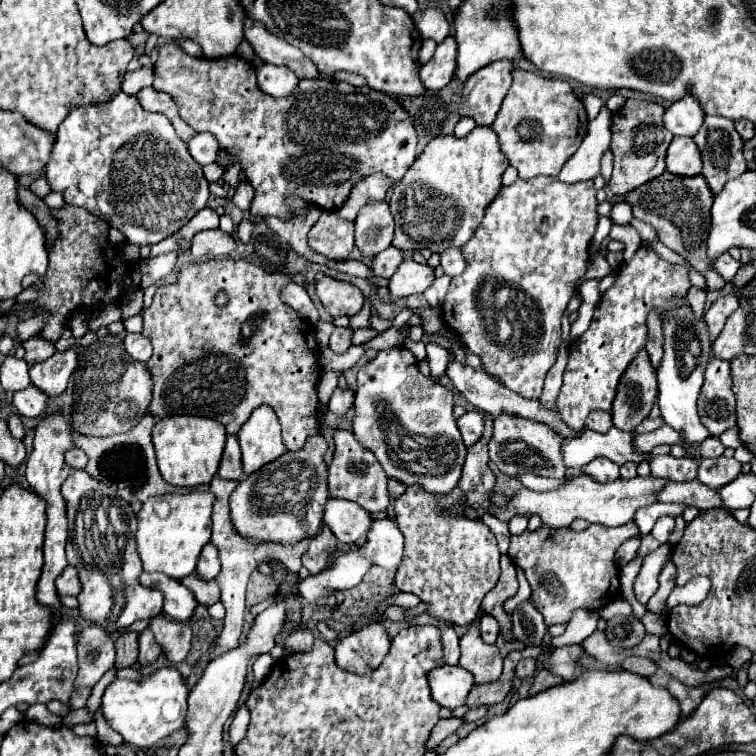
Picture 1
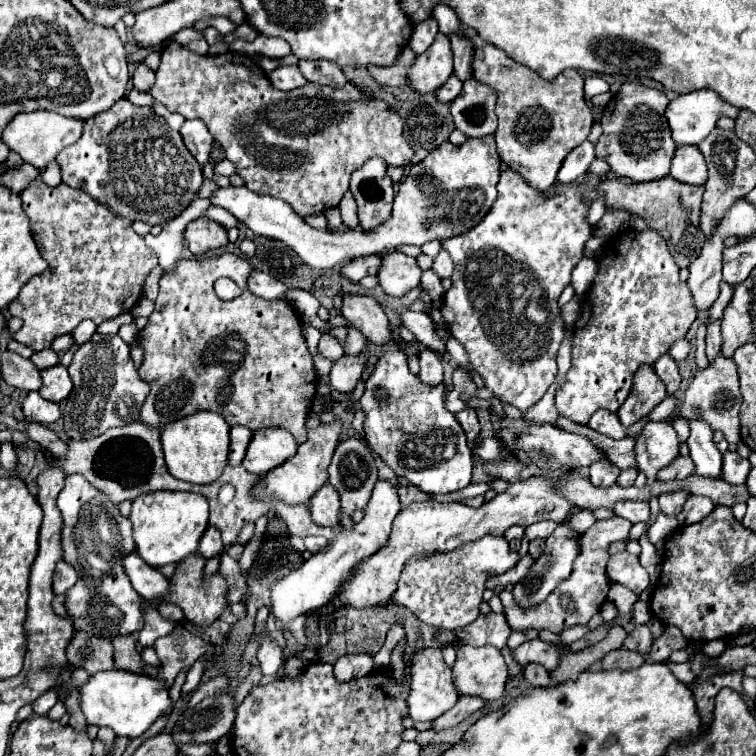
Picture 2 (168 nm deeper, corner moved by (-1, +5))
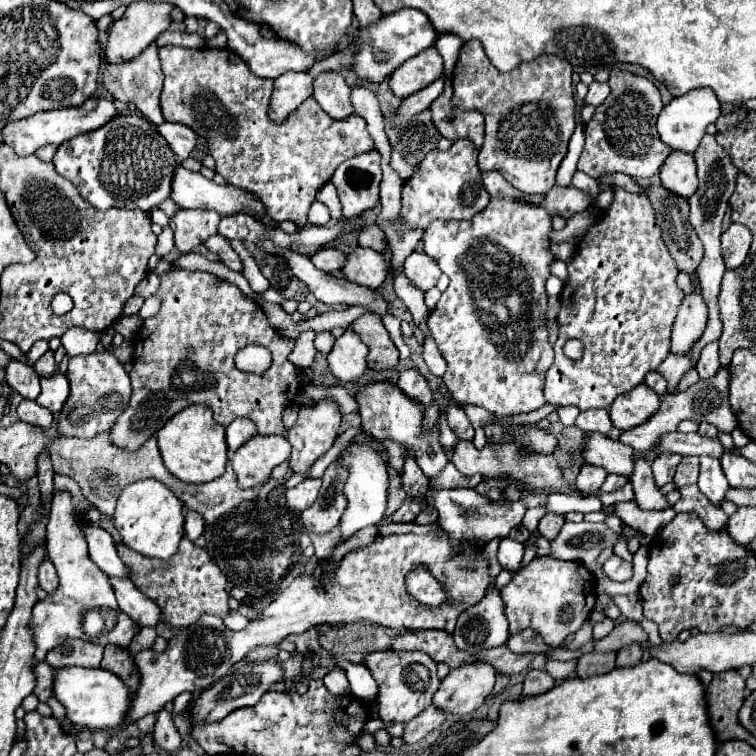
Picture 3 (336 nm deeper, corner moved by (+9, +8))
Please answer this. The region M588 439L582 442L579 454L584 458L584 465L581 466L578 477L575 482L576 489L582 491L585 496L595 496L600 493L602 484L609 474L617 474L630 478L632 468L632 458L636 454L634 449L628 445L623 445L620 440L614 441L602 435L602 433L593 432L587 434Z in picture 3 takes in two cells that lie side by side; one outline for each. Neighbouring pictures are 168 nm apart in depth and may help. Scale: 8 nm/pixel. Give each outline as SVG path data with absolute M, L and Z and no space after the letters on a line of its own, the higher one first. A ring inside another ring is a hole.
M593 432L587 436L588 439L582 442L579 449L579 454L586 463L604 468L608 474L630 478L632 458L636 454L634 449L623 445L620 440L609 439L602 433Z
M584 463L579 472L575 482L576 489L579 489L579 491L582 491L582 494L589 497L600 493L602 484L606 476L609 475L604 468L599 468L599 466L588 463Z

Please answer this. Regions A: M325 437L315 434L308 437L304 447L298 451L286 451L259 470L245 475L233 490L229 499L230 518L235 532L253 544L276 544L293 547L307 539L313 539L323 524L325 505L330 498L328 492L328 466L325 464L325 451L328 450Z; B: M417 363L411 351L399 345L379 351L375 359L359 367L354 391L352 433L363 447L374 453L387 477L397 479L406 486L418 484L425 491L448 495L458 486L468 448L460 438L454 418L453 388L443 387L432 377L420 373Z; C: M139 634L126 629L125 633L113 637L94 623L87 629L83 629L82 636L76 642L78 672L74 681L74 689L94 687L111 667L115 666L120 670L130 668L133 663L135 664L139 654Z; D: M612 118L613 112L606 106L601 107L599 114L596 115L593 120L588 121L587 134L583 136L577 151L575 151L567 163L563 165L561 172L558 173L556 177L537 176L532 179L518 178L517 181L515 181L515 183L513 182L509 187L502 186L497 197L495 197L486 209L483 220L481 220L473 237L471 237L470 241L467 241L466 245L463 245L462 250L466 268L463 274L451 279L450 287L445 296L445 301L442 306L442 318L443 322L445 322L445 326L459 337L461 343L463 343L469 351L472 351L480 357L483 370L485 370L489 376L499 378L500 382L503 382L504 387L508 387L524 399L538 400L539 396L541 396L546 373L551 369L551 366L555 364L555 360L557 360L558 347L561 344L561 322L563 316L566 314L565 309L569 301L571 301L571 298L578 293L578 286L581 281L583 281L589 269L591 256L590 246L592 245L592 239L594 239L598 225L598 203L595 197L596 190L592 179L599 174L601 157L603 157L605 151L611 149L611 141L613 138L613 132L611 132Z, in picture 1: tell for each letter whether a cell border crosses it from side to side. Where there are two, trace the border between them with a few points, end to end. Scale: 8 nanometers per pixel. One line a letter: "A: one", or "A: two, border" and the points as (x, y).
A: one
B: one
C: two, border (114, 637), (114, 651), (114, 665)
D: two, border (556, 178), (568, 183), (591, 179)

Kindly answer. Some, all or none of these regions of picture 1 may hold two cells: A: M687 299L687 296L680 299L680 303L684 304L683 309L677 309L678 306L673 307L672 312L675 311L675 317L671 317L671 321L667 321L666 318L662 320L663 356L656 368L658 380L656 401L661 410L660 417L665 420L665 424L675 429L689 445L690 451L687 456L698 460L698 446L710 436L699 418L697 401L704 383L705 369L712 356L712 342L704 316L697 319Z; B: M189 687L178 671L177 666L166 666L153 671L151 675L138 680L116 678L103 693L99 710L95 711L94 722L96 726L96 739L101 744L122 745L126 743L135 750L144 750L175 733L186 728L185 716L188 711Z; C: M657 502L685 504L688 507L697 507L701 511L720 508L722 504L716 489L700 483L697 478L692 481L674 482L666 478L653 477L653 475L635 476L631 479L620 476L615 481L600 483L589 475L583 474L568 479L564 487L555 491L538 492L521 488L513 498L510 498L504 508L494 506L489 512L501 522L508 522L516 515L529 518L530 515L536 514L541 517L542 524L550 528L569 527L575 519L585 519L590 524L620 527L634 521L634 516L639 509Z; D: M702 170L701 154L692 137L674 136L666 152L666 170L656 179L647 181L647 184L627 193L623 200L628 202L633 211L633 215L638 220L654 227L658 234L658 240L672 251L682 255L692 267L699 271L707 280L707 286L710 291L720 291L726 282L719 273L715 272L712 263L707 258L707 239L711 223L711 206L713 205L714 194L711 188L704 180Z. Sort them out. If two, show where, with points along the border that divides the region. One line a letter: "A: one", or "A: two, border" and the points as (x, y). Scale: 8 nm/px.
A: one
B: two, border (99, 709), (103, 718), (120, 734), (125, 742)
C: two, border (670, 482), (658, 493), (658, 501)
D: two, border (666, 170), (672, 174), (687, 176), (700, 174)

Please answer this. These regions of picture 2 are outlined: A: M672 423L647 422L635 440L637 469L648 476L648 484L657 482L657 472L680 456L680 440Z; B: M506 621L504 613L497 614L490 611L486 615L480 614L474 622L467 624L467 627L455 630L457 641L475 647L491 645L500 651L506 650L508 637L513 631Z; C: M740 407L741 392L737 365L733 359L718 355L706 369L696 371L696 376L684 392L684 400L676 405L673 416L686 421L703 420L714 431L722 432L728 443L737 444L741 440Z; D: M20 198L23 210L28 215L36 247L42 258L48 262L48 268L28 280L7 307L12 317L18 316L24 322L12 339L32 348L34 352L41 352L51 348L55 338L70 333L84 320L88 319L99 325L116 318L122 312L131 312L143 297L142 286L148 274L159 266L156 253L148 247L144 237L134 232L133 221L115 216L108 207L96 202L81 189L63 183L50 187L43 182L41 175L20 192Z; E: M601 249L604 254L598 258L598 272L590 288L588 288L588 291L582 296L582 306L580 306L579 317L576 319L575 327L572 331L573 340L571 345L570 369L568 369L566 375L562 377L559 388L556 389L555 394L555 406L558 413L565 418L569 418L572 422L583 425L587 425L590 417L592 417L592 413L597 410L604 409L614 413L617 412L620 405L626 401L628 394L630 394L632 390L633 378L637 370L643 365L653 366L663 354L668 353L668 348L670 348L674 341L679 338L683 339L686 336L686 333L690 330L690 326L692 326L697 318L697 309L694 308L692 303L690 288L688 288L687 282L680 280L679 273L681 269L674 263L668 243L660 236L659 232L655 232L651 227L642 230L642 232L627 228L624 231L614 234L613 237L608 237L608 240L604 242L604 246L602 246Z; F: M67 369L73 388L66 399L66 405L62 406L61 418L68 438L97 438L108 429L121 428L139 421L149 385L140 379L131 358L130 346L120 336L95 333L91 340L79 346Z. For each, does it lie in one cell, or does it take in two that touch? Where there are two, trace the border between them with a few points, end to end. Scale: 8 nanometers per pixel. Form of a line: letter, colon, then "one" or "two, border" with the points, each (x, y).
A: one
B: one
C: one
D: one
E: one
F: one

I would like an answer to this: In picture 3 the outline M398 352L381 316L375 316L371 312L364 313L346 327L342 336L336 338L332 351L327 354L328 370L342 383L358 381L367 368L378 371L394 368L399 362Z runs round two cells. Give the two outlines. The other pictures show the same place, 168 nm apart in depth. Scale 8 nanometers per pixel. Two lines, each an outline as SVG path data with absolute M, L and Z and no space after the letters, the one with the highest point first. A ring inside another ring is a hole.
M371 312L364 313L356 321L352 321L346 330L353 330L354 334L368 346L368 368L381 371L394 368L398 364L399 351L384 327L381 316L375 316Z
M346 330L336 338L336 343L327 355L329 373L338 381L358 381L368 368L369 349L353 330Z

